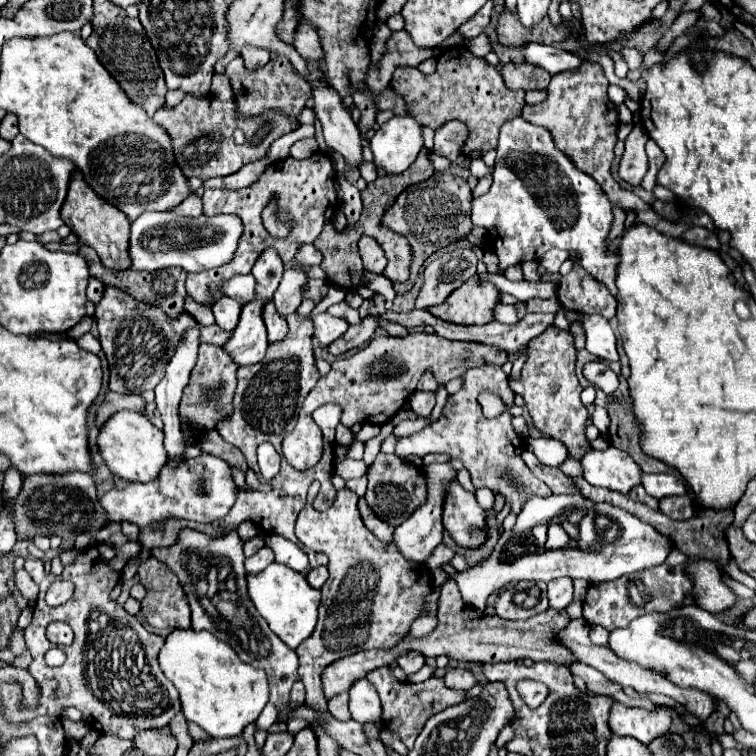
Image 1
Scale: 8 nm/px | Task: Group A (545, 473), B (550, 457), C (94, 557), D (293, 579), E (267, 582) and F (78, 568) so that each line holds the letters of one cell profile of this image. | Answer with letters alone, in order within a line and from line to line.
A
B
C F
D E

